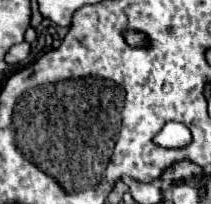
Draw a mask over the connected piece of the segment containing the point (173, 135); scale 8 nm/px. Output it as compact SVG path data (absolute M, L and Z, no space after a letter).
M168 122L156 136L154 142L164 148L180 148L190 142L190 130L184 124Z

